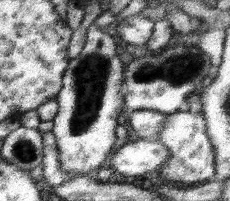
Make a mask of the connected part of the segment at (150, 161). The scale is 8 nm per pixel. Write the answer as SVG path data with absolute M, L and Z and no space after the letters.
M156 139L122 141L119 150L111 157L111 167L124 176L137 177L160 171L170 159L170 151Z

